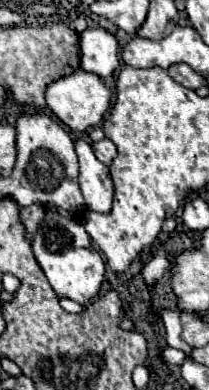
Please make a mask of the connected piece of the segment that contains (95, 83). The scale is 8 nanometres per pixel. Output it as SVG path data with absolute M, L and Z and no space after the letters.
M76 69L68 77L60 77L46 89L46 105L50 107L50 111L76 133L84 133L88 127L100 125L106 111L110 109L110 101L112 101L112 89L104 83L104 79L82 69Z

